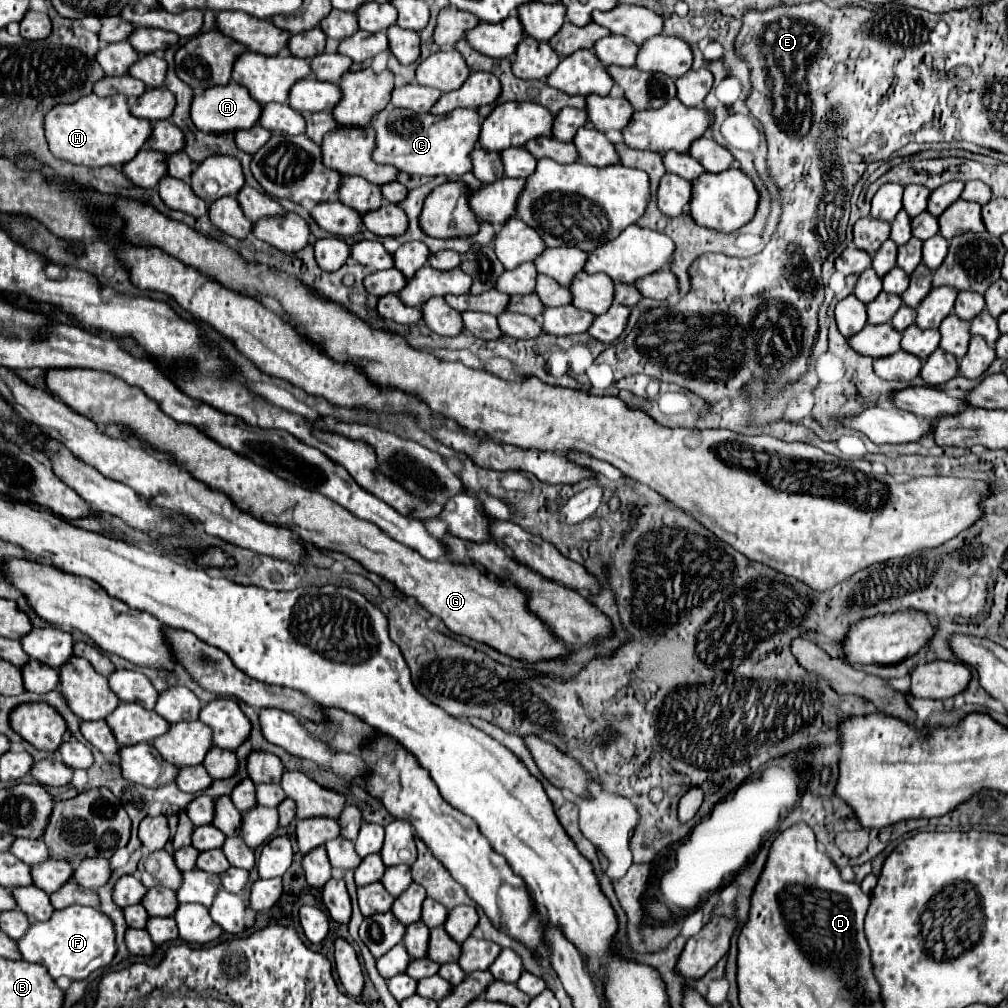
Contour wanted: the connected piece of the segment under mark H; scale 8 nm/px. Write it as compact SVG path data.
M91 93L73 103L57 103L53 109L45 113L43 127L49 149L55 157L85 167L119 167L131 161L143 147L151 131L151 121L133 117L129 113L125 95L99 97Z

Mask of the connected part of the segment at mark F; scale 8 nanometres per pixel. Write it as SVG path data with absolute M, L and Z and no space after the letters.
M83 905L55 909L49 921L33 921L29 931L17 939L17 949L25 961L45 965L53 979L65 975L73 981L85 979L91 971L109 965L117 951L111 919L99 909Z

